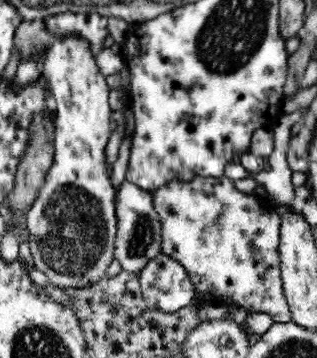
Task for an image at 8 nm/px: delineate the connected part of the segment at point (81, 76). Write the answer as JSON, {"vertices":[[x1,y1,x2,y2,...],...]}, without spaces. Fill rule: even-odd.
{"vertices":[[64,35,53,40,41,76,45,77,54,98,54,159,45,182,38,190,33,204,25,214,24,226,31,252,31,263,41,270,50,284,57,287,83,288,99,282,105,270,115,259,117,230,117,187,111,183,111,168,105,161,105,148,111,136,108,100,110,86,98,69,96,56,85,39,77,35]]}

